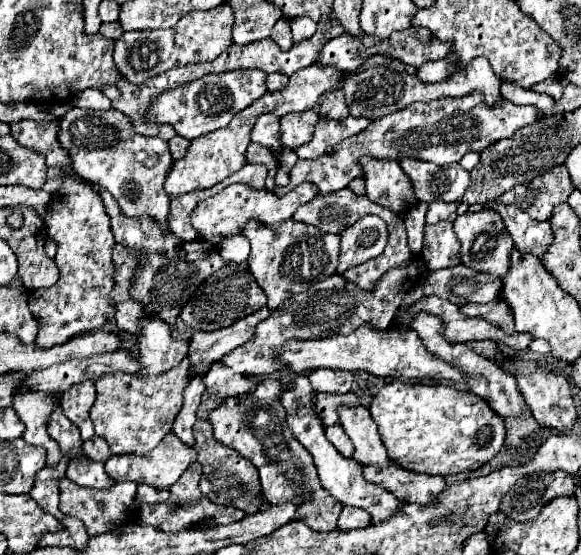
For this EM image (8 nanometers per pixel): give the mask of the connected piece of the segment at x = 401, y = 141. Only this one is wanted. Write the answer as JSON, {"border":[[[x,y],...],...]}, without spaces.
{"border":[[[471,92],[463,98],[441,98],[435,102],[417,102],[411,104],[395,114],[385,118],[373,120],[371,126],[359,132],[353,138],[339,142],[333,150],[335,154],[323,154],[317,160],[297,160],[289,172],[290,183],[285,187],[275,186],[274,192],[284,196],[301,182],[313,182],[319,188],[319,194],[329,194],[335,190],[345,188],[353,178],[361,176],[359,158],[361,156],[375,156],[387,160],[403,160],[405,158],[419,158],[427,162],[435,162],[439,166],[459,162],[463,154],[475,150],[481,152],[489,144],[497,142],[499,138],[509,138],[515,130],[533,124],[539,118],[539,110],[535,106],[517,106],[501,96],[495,106],[487,106],[481,92]]]}

